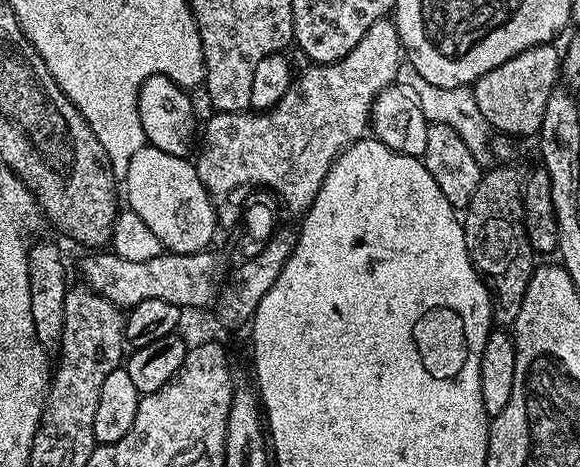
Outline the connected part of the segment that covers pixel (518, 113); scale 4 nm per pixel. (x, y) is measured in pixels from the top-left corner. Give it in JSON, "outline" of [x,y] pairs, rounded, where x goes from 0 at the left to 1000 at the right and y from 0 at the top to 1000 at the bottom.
{"outline":[[[936,92],[907,105],[812,180],[824,236],[850,283],[884,293],[922,291],[929,283],[934,242],[941,242],[941,214],[966,169],[967,111],[955,103],[952,92]]]}

